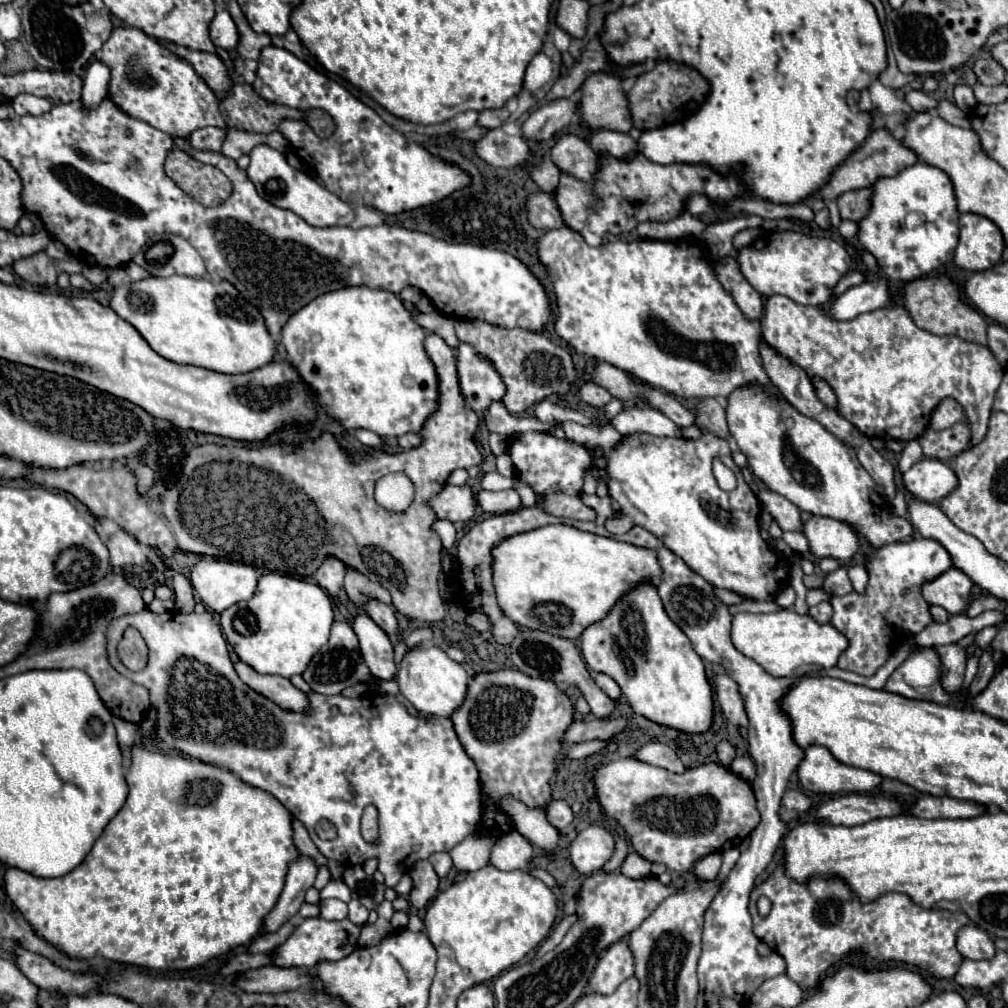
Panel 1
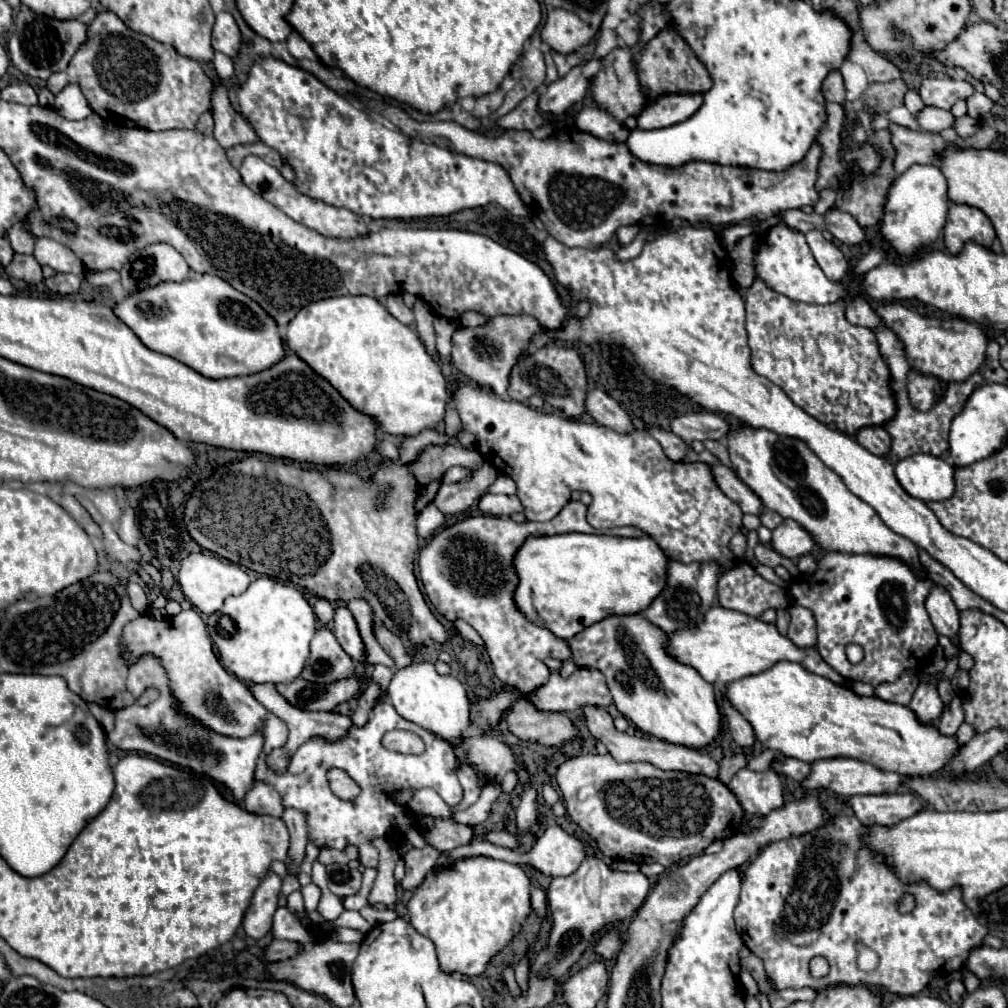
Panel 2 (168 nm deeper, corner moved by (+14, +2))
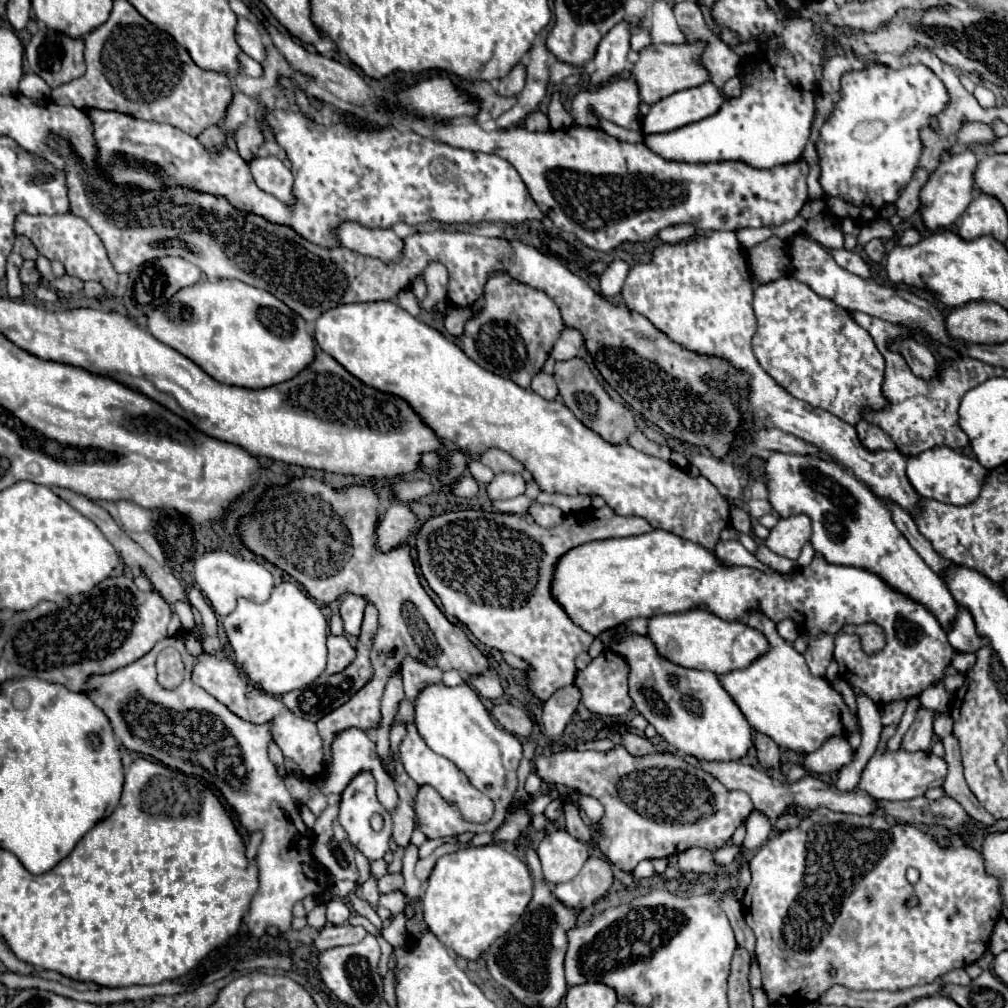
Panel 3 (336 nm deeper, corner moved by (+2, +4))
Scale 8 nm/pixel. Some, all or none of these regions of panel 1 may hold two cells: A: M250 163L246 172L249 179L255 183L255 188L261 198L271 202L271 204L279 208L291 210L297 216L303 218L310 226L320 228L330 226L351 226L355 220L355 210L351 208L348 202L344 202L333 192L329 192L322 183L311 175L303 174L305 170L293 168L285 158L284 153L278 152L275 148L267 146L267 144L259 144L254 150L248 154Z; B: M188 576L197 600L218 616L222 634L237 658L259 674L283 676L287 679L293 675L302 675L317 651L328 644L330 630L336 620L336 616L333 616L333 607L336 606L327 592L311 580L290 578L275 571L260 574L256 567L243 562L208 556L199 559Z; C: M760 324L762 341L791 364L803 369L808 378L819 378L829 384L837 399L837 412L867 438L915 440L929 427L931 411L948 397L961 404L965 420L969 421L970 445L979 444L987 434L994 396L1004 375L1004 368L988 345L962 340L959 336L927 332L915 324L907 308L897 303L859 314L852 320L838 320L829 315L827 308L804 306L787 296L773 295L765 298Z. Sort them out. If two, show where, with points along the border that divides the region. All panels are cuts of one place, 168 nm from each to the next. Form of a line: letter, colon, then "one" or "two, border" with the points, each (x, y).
A: one
B: two, border (260, 574), (253, 595), (249, 599), (233, 603), (219, 616)
C: one

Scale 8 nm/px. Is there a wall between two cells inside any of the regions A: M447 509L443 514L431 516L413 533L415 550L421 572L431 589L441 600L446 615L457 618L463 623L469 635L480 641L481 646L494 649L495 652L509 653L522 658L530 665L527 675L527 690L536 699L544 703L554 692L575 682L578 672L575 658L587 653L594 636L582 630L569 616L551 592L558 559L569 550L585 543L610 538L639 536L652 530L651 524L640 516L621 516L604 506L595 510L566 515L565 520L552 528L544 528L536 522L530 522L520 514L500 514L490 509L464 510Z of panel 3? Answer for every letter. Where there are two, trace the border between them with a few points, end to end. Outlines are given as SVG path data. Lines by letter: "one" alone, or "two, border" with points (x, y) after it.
A: one

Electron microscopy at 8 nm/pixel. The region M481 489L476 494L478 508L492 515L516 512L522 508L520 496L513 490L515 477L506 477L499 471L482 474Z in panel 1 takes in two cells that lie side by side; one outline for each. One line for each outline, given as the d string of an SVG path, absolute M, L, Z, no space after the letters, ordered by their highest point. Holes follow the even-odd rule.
M499 471L482 474L481 487L489 491L503 491L513 489L515 477L506 477Z
M481 489L476 494L478 508L492 515L516 512L522 508L521 500L516 490L489 491Z

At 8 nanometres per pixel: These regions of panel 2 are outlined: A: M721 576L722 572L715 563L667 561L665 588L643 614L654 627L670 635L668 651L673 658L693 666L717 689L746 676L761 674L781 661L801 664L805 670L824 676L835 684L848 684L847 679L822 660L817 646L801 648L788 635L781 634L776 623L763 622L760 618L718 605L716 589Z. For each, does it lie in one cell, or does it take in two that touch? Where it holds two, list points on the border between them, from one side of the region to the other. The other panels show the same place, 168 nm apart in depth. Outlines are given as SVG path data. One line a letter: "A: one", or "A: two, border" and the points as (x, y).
A: two, border (716, 604), (705, 613), (704, 618), (697, 625), (678, 629), (670, 635)

